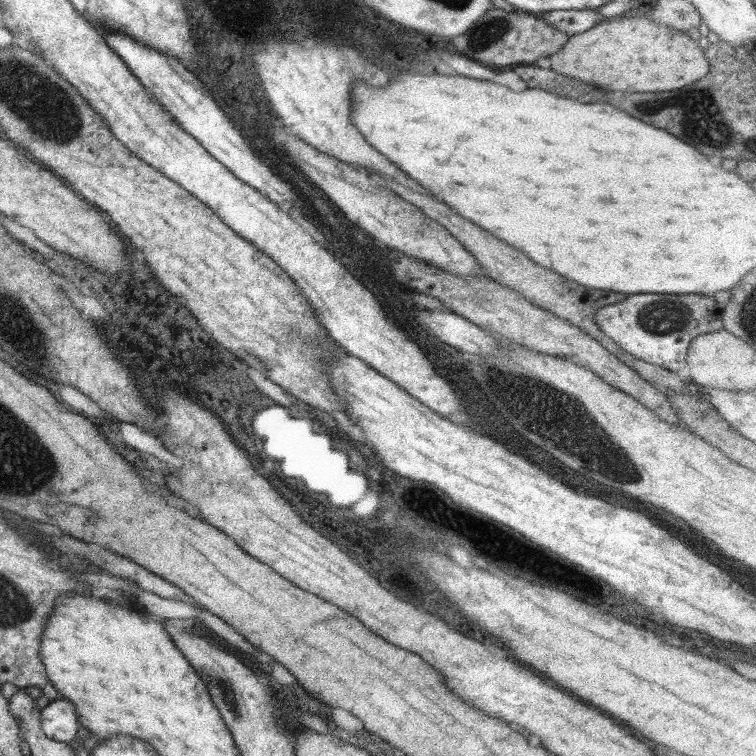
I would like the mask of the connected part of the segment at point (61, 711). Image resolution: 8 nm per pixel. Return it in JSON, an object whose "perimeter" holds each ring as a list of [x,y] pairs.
{"perimeter":[[[60,697],[49,701],[39,711],[39,727],[47,738],[55,742],[67,743],[73,740],[79,727],[73,705]]]}

